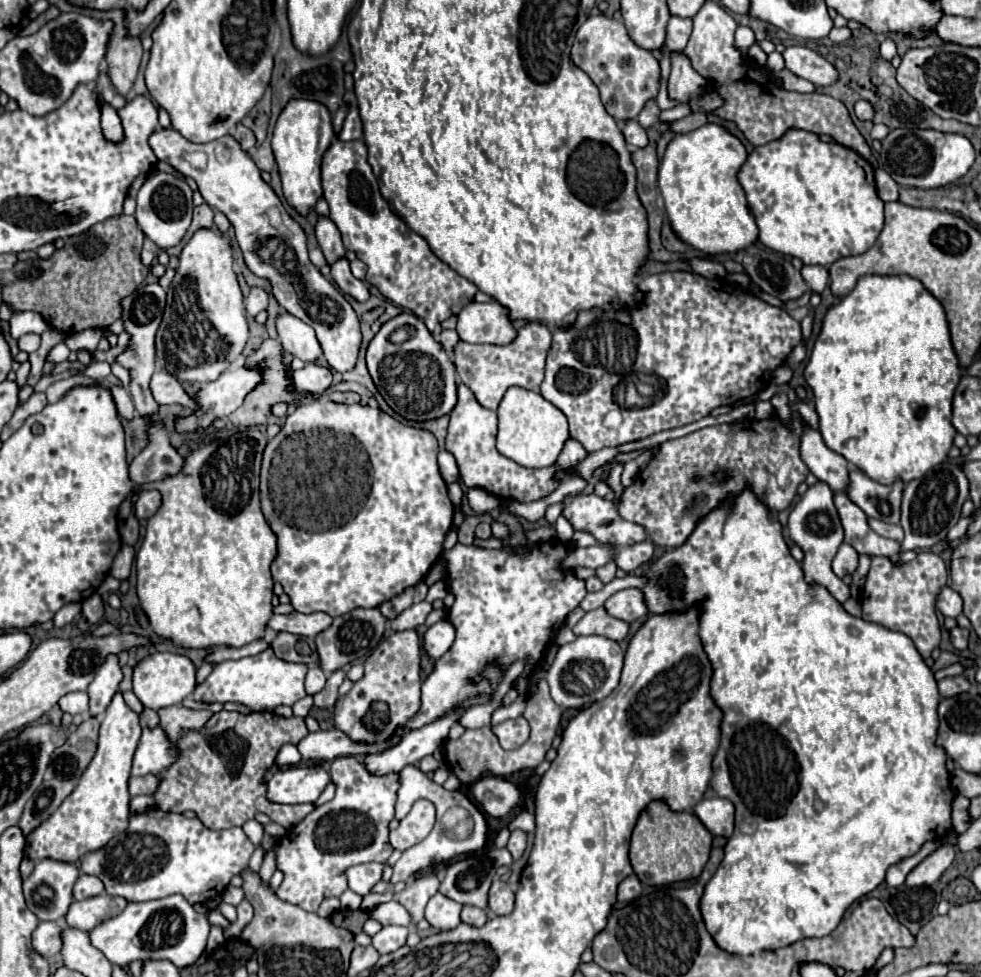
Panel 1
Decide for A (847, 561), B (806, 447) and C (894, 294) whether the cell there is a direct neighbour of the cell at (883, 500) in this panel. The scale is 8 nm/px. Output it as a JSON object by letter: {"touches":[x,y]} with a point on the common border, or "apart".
{"A":"apart","B":{"touches":[847,479]},"C":{"touches":[876,480]}}

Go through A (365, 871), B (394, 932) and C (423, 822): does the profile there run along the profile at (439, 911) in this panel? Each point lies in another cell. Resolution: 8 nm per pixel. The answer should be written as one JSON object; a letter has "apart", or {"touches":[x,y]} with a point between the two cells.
{"A":"apart","B":"apart","C":"apart"}

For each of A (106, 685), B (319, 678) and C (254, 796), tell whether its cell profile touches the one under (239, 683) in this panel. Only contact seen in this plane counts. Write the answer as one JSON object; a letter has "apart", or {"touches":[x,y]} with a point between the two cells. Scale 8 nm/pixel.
{"A":"apart","B":{"touches":[303,680]},"C":{"touches":[261,711]}}

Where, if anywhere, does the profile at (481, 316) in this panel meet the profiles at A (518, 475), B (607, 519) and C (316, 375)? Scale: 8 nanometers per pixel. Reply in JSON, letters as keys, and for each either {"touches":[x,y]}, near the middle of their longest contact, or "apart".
{"A":"apart","B":"apart","C":"apart"}

